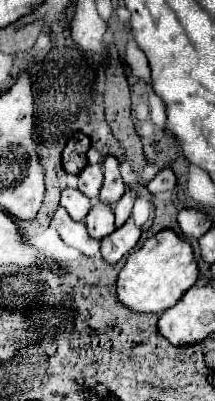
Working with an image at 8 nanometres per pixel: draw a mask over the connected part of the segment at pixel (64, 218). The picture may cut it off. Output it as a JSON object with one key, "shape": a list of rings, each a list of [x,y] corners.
{"shape":[[[63,206],[57,208],[53,220],[51,220],[51,226],[57,228],[59,236],[63,238],[65,244],[77,248],[79,252],[83,252],[85,256],[95,256],[99,252],[99,240],[91,238],[87,234],[87,228],[83,222],[75,222],[67,210],[63,210]]]}

